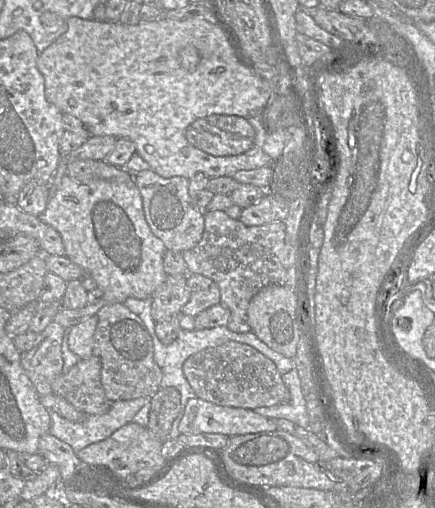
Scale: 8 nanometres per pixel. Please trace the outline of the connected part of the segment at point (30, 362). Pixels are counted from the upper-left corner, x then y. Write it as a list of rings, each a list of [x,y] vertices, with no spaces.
[[[50,322],[38,334],[31,349],[21,353],[21,365],[33,383],[39,396],[52,393],[51,384],[63,369],[62,339],[65,328],[57,322]]]

